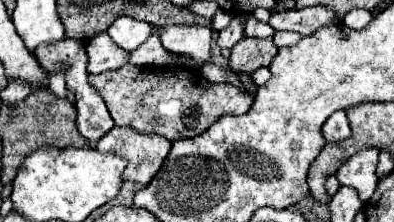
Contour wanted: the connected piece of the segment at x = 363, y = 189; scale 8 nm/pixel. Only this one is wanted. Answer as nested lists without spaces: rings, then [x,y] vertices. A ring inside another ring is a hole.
[[[366,147],[352,155],[348,161],[342,163],[338,169],[336,177],[340,185],[348,185],[356,189],[358,197],[362,201],[368,201],[376,189],[378,175],[376,175],[376,165],[378,165],[378,149],[376,147]]]

